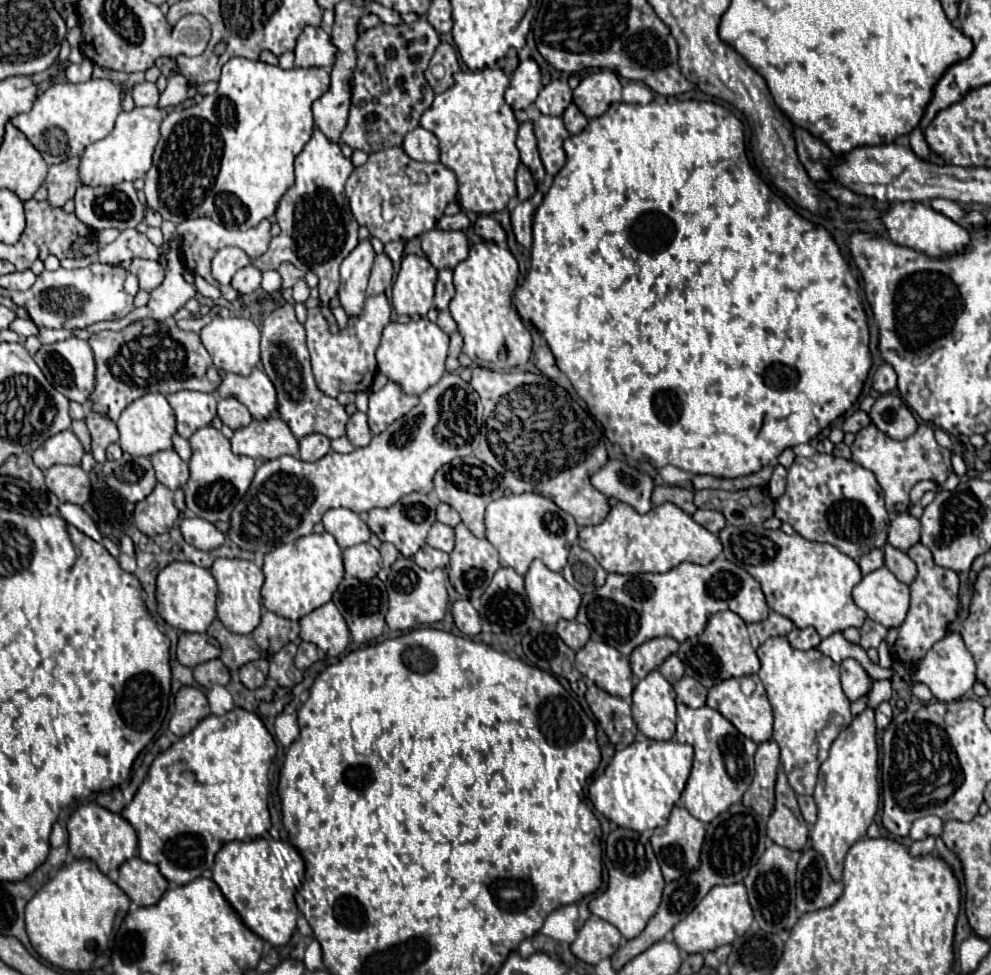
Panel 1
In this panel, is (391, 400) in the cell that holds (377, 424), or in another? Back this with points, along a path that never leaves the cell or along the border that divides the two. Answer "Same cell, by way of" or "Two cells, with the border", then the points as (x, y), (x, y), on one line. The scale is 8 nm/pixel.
Same cell, by way of (374, 407)

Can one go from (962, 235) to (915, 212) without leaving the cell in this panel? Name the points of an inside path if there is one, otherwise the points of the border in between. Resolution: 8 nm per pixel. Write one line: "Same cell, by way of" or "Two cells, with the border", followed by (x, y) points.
Same cell, by way of (937, 227)

